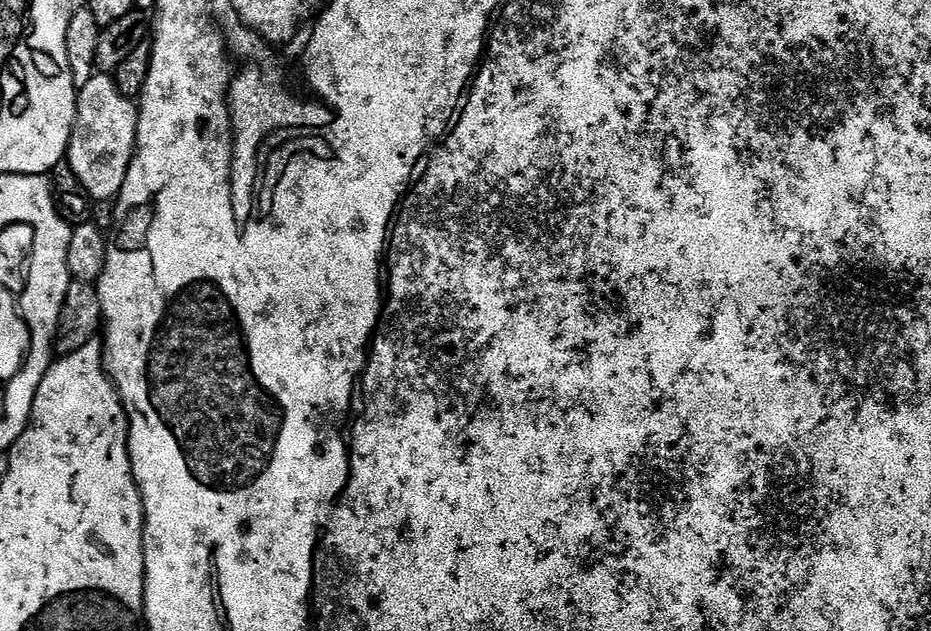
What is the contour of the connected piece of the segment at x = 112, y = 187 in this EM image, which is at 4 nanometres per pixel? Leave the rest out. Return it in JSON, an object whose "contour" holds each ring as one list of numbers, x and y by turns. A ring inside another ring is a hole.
{"contour":[[111,75,92,76,86,86,78,89,76,125,72,131,72,141,68,143,66,163,74,170,78,182,82,182,93,201,115,201,119,196,136,152,139,117,137,101,121,94]]}

